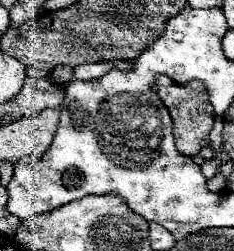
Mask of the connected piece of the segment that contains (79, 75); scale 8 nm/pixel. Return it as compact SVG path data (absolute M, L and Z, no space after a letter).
M103 61L103 63L95 63L95 65L79 65L73 69L73 79L71 81L87 81L93 77L99 77L101 73L109 71L109 69L131 69L131 61Z

